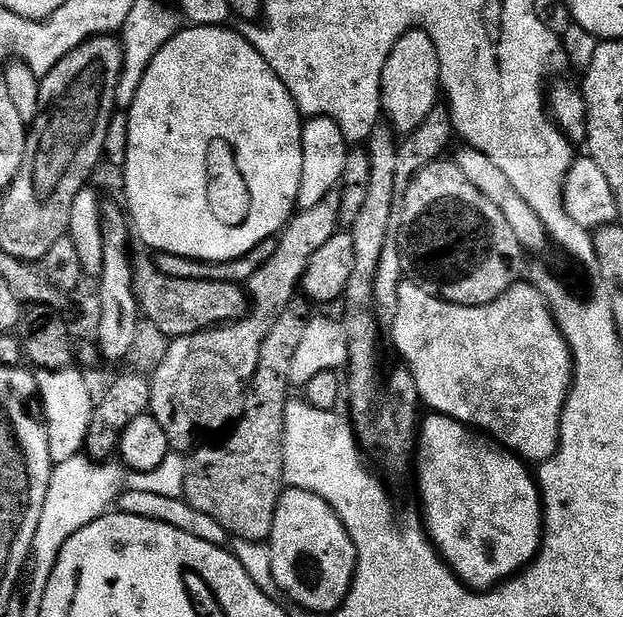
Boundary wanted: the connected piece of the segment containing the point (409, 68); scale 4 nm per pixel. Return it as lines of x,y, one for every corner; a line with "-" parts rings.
408,30
396,41
382,68
380,104
382,114
393,130
407,136
430,116
442,98
442,67
434,40
424,30

